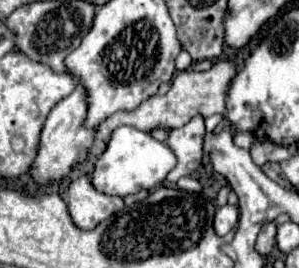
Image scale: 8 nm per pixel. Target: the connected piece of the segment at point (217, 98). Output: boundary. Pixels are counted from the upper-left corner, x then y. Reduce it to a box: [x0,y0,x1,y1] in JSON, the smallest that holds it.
[91,61,239,155]

